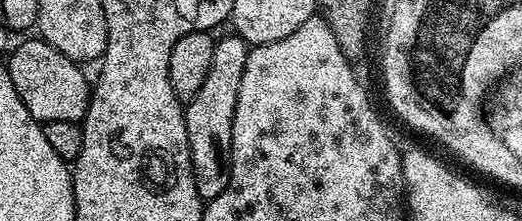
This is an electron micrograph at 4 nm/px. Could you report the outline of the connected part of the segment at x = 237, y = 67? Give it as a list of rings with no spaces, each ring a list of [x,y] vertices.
[[[228,33],[224,39],[216,38],[209,74],[205,76],[201,89],[197,89],[197,97],[185,107],[195,184],[197,193],[205,201],[217,198],[225,185],[229,185],[233,113],[237,109],[237,89],[241,89],[241,73],[245,71],[248,50],[249,44],[237,34]]]

